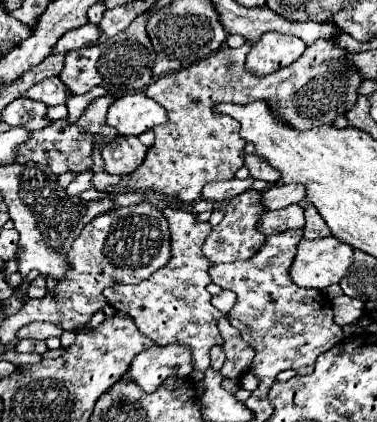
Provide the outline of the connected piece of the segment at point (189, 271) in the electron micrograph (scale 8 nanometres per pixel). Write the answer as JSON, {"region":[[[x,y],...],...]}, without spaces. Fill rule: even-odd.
{"region":[[[168,207],[164,209],[164,217],[168,219],[172,233],[172,259],[168,265],[138,285],[116,283],[104,289],[104,297],[116,311],[126,313],[136,327],[140,327],[140,333],[146,333],[146,337],[154,343],[182,343],[192,347],[194,370],[205,372],[210,367],[208,351],[214,345],[224,343],[216,327],[216,319],[222,317],[222,313],[212,307],[210,297],[204,297],[204,289],[210,283],[210,261],[202,255],[202,243],[212,227],[210,223],[202,223],[192,213],[180,209]]]}

